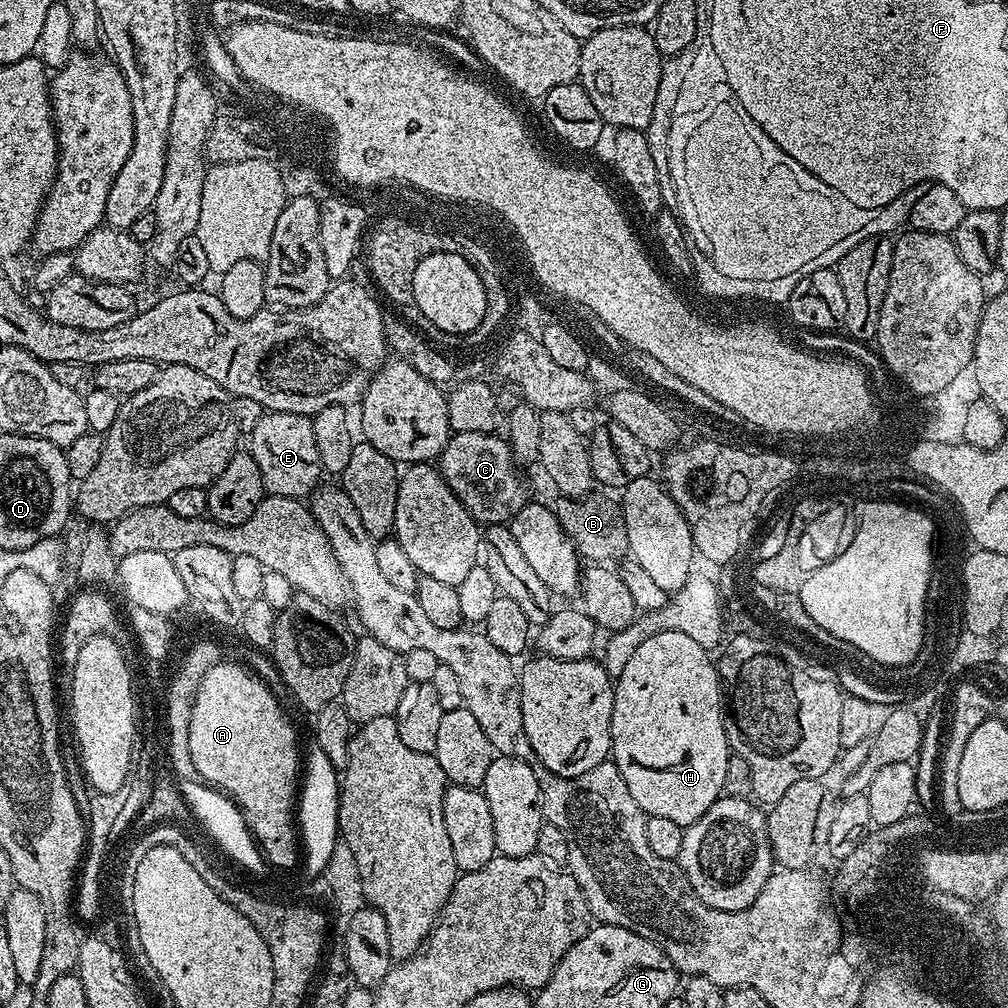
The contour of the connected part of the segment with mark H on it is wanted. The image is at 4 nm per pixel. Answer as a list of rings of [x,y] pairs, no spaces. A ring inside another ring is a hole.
[[[662,632],[646,639],[642,646],[638,646],[638,650],[634,650],[630,662],[626,662],[622,674],[614,681],[610,760],[611,763],[618,766],[626,786],[630,788],[634,802],[638,802],[640,809],[648,816],[670,818],[670,822],[678,822],[687,826],[694,823],[698,818],[702,818],[702,814],[706,814],[706,810],[714,801],[721,799],[726,782],[726,762],[730,755],[730,735],[728,736],[727,730],[724,729],[724,716],[720,713],[720,686],[722,687],[722,679],[709,651],[703,649],[698,642],[694,642],[693,638],[678,632]]]

